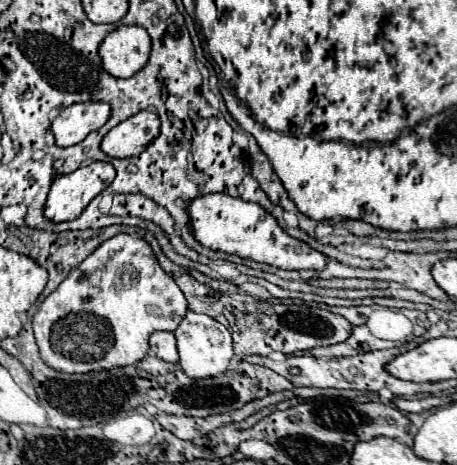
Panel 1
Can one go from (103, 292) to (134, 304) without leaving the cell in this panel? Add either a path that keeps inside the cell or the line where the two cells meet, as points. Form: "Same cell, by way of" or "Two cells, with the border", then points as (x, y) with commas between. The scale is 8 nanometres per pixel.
Same cell, by way of (119, 304)

